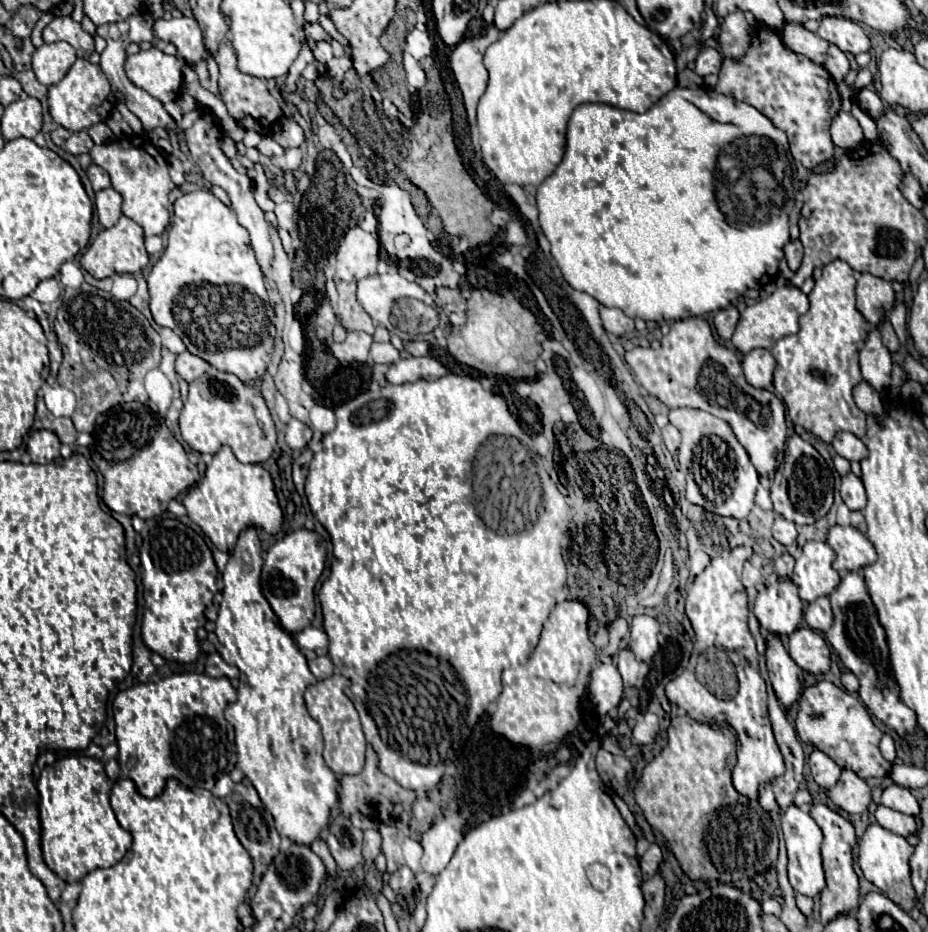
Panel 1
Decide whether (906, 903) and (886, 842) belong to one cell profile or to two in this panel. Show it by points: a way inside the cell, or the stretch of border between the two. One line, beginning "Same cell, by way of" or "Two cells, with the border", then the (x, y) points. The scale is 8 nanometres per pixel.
Same cell, by way of (888, 877), (889, 854)

